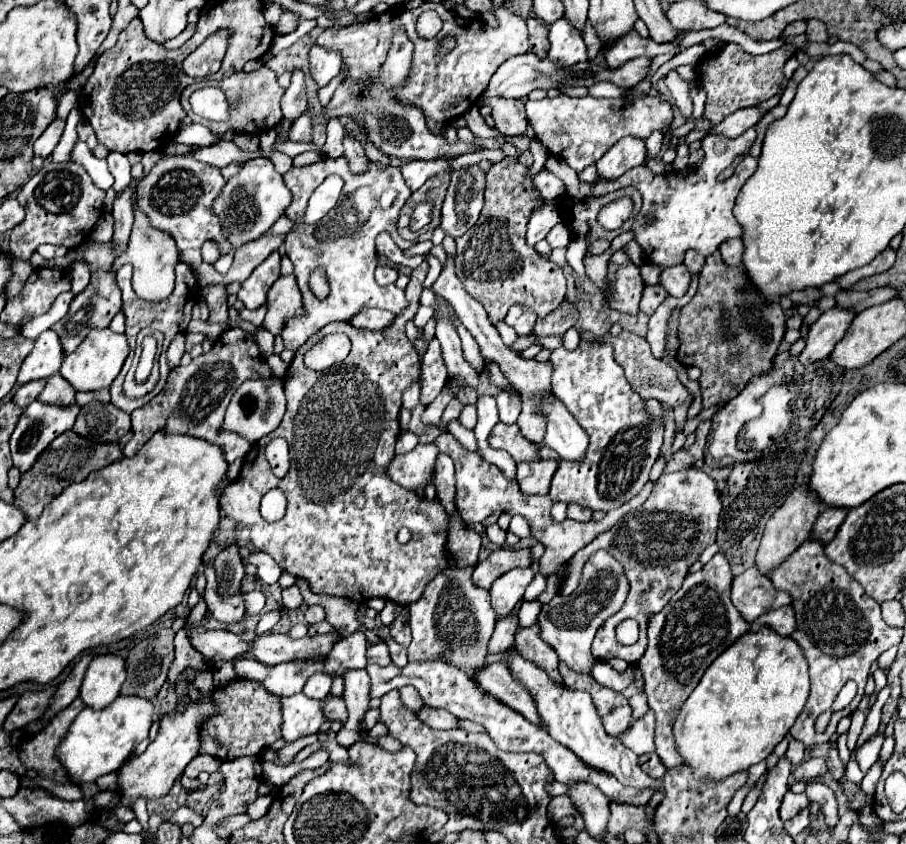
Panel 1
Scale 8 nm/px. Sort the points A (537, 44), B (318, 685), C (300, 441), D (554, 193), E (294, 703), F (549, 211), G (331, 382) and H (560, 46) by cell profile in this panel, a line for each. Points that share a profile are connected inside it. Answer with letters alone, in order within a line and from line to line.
A
B
C G
D
E
F
H

